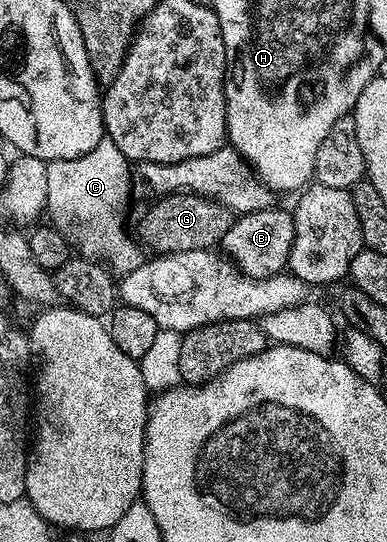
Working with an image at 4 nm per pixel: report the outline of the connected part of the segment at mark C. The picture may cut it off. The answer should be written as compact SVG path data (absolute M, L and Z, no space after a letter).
M107 136L101 138L87 156L47 165L45 204L48 217L53 217L52 225L69 240L77 241L86 255L97 260L109 258L108 269L121 276L134 270L143 258L138 243L132 237L129 239L121 227L121 209L129 202L129 169L129 159L117 152L115 144Z

